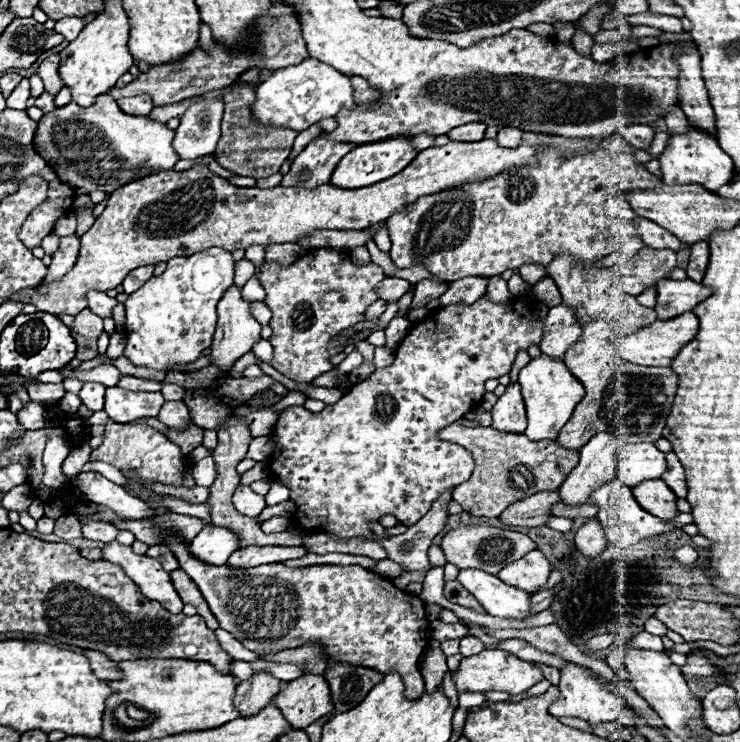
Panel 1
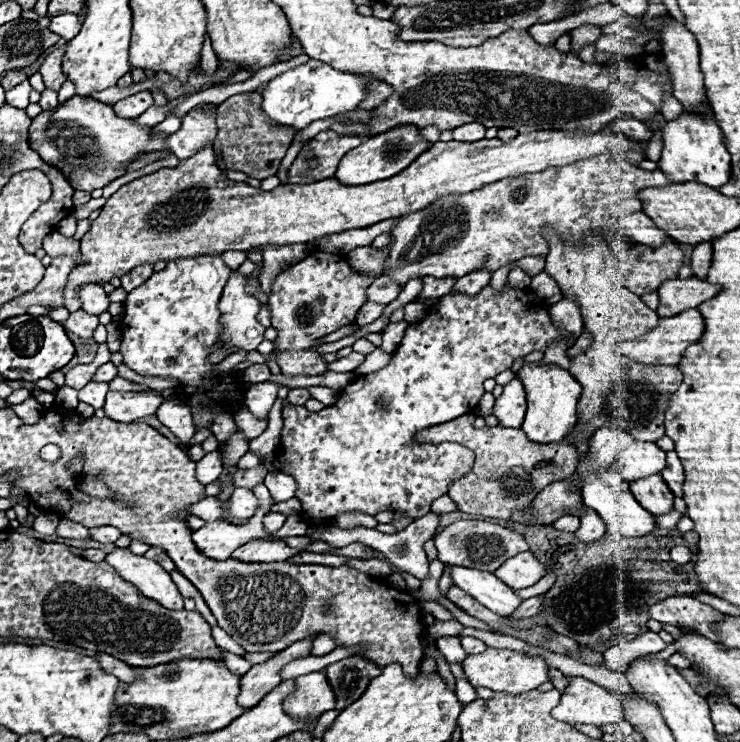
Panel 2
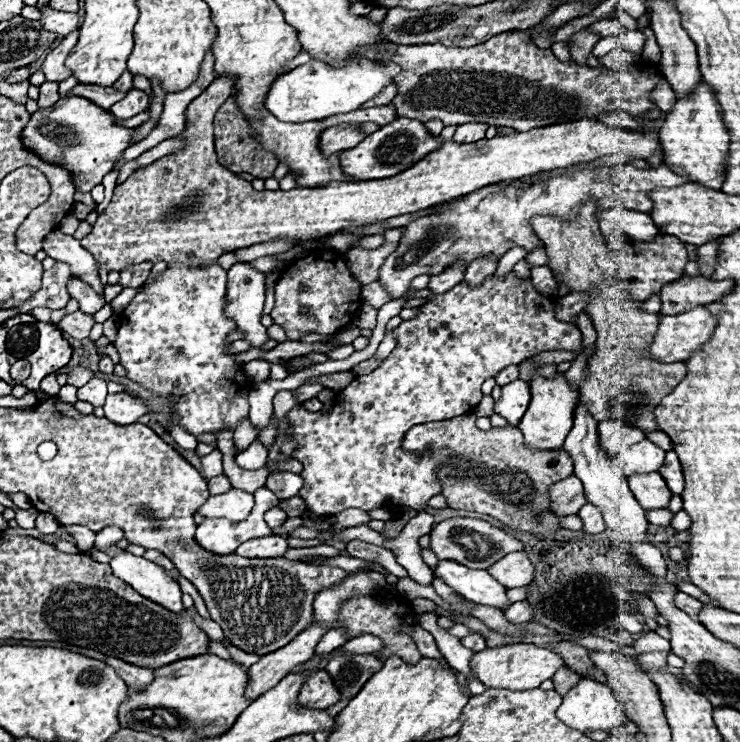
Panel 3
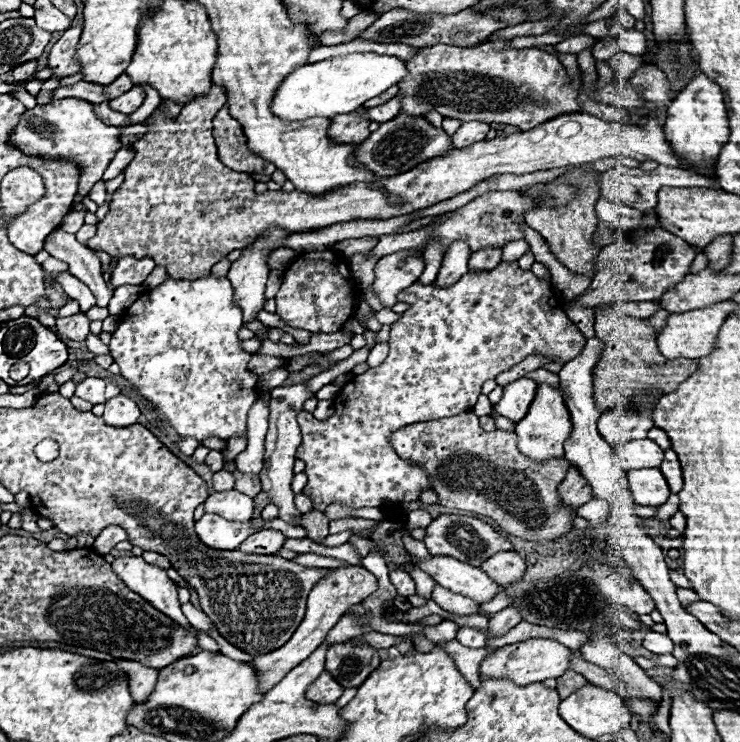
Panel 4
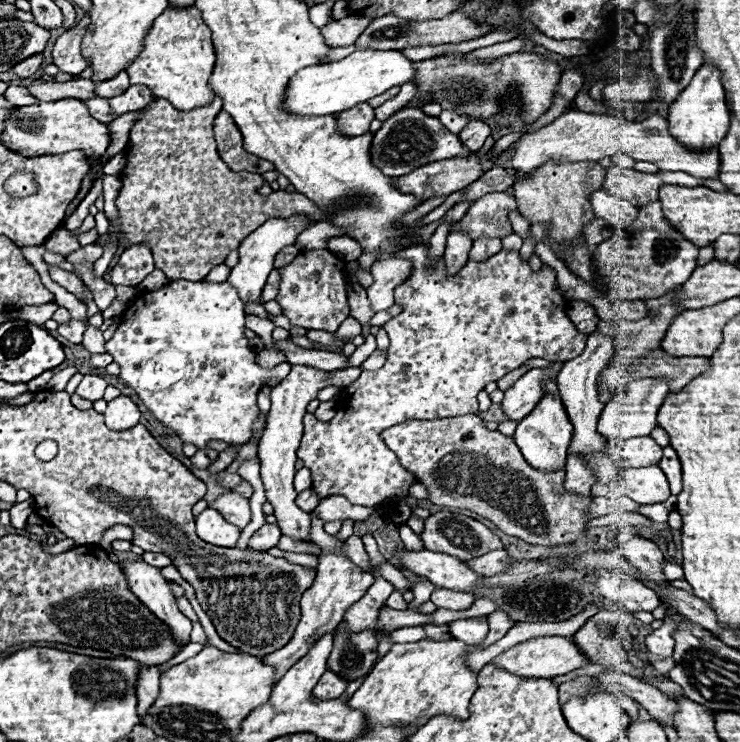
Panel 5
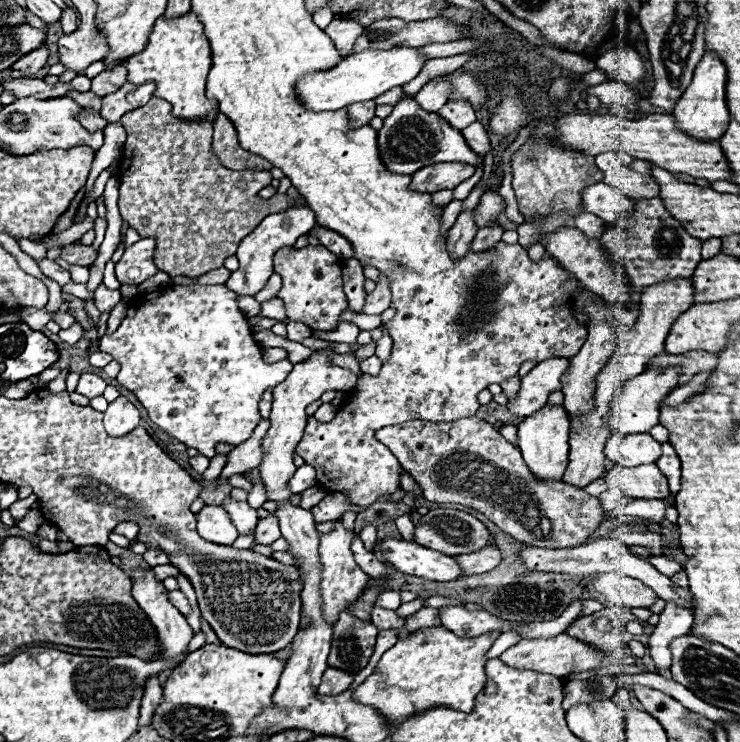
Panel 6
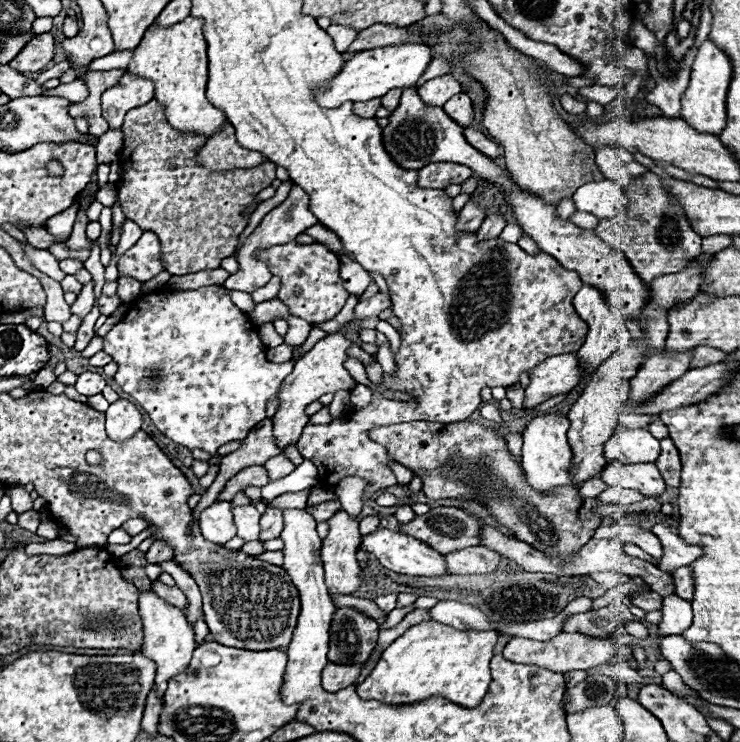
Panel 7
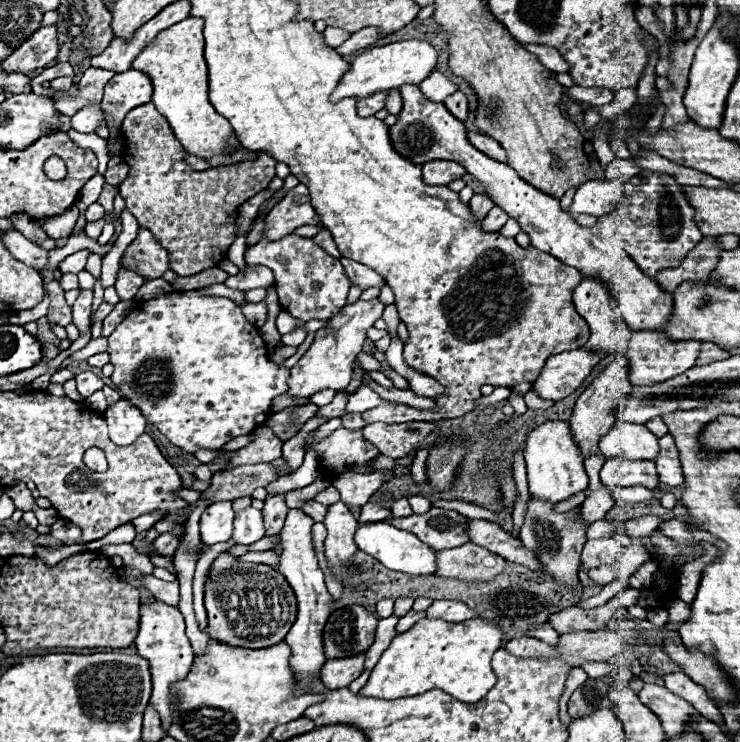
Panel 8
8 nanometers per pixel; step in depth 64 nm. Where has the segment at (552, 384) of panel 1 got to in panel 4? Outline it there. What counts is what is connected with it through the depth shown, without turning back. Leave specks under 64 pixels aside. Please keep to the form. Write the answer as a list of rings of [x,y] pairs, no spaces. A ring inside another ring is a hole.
[[[538,384],[536,398],[528,410],[528,414],[516,422],[516,436],[518,436],[518,448],[522,454],[526,454],[534,462],[546,462],[552,458],[564,456],[564,442],[568,440],[572,432],[570,414],[564,404],[560,388],[550,388],[546,384]]]

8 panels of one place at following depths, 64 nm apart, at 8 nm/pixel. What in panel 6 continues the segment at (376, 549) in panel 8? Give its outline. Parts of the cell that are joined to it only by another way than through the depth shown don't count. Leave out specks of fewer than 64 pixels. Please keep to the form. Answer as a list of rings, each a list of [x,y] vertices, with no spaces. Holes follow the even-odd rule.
[[[386,538],[380,544],[380,558],[398,572],[426,580],[448,582],[462,576],[462,570],[452,560],[452,556],[430,550],[416,542],[408,542],[404,538]]]

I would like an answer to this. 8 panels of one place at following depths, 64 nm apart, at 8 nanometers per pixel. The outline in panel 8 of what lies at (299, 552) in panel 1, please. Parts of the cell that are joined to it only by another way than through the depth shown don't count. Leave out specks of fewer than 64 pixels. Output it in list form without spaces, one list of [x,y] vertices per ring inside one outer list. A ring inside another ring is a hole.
[[[280,492],[280,494],[268,494],[266,500],[264,500],[262,514],[264,514],[264,524],[266,524],[266,534],[268,536],[278,534],[282,530],[282,524],[284,524],[286,512],[288,512],[284,496],[286,496],[284,492]]]

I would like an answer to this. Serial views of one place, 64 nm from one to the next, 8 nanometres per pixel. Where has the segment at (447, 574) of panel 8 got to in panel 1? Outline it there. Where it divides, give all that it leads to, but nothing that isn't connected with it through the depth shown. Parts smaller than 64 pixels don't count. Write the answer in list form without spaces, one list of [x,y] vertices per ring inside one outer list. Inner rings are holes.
[[[534,550],[522,556],[520,560],[516,560],[514,564],[506,564],[506,568],[502,568],[502,572],[498,572],[496,576],[504,584],[522,588],[526,592],[534,592],[542,584],[546,584],[550,570],[552,570],[550,562],[542,556],[542,552]]]

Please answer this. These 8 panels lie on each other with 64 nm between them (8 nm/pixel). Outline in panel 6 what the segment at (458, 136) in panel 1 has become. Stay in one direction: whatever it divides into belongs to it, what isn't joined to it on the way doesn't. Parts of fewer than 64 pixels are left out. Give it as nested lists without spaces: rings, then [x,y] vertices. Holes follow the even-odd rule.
[[[472,122],[470,126],[466,126],[466,128],[462,130],[462,136],[466,138],[468,146],[470,146],[474,152],[484,154],[484,156],[492,152],[492,144],[490,144],[488,134],[486,134],[486,130],[484,130],[484,126],[482,126],[480,122]]]

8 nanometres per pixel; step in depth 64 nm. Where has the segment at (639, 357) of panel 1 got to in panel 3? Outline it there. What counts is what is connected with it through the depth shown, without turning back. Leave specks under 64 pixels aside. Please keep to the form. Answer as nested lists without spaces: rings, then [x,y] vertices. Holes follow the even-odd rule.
[[[702,306],[684,314],[662,316],[650,354],[666,364],[688,360],[710,340],[718,324],[716,318],[716,314],[710,314],[710,310]]]

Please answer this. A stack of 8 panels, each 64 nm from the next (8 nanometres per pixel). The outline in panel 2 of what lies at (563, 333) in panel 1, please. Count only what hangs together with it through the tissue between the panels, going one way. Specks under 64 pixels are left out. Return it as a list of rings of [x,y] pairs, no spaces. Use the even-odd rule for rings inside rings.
[[[562,298],[560,302],[550,306],[550,316],[552,322],[560,328],[560,330],[568,330],[570,334],[576,334],[576,338],[582,334],[582,318],[580,318],[580,308],[574,300]],[[556,342],[556,344],[552,344],[552,346],[544,352],[544,362],[556,364],[556,366],[568,370],[568,368],[570,368],[570,358],[566,358],[566,354],[564,354],[568,348],[570,348],[570,346],[566,346],[566,342]]]

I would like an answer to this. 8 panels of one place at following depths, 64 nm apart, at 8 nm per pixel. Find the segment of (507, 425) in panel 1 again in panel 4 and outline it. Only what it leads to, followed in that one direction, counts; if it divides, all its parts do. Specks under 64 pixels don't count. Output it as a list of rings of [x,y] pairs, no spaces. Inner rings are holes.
[[[524,376],[524,378],[518,378],[504,388],[504,396],[494,408],[504,418],[518,422],[526,416],[534,396],[536,396],[536,382],[532,378]]]

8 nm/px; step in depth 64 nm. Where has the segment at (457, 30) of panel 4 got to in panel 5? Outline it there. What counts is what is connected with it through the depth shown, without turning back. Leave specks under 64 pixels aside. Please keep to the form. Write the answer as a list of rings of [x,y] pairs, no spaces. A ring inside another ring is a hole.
[[[450,14],[446,18],[434,18],[434,20],[424,20],[424,22],[416,22],[416,20],[404,20],[398,16],[382,16],[380,20],[372,20],[370,26],[362,32],[362,36],[356,40],[356,48],[386,48],[386,50],[400,50],[406,46],[426,46],[426,44],[450,44],[450,42],[464,42],[464,40],[472,40],[478,36],[484,36],[490,32],[488,24],[474,24],[472,20],[468,20],[464,14]]]

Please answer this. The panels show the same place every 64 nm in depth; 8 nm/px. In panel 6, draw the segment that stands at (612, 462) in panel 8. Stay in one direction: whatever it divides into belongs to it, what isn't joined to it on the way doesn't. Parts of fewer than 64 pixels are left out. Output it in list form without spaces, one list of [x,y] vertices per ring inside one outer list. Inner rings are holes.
[[[616,464],[610,472],[604,474],[604,480],[608,486],[620,488],[622,492],[638,500],[662,500],[670,494],[668,482],[656,464],[642,464],[632,468]]]

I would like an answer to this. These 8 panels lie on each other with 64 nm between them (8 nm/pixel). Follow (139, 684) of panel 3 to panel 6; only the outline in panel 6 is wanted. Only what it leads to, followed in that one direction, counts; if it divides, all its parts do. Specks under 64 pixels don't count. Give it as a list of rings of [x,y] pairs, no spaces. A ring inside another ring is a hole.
[[[154,674],[144,688],[144,698],[140,708],[140,726],[152,726],[152,716],[160,702],[162,702],[162,686],[158,682],[158,674]]]

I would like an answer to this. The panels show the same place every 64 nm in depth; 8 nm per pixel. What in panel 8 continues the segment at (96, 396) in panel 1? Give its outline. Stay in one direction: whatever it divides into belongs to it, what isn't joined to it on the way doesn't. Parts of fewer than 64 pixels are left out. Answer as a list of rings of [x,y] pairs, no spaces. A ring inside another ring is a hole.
[[[82,372],[76,376],[76,384],[78,384],[78,392],[86,398],[92,392],[100,390],[104,386],[104,380],[100,376],[96,376],[94,372]]]

